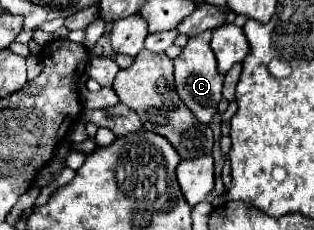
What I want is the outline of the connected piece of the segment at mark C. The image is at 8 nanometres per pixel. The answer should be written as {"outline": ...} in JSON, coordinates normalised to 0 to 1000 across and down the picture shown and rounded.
{"outline":[[[675,135],[618,152],[586,204],[586,222],[554,257],[561,396],[573,430],[592,448],[592,465],[618,491],[618,509],[656,543],[675,526],[694,474],[694,448],[707,430],[707,352],[713,352],[713,326],[701,326],[688,300],[688,248],[669,213],[669,161],[675,161]]]}

